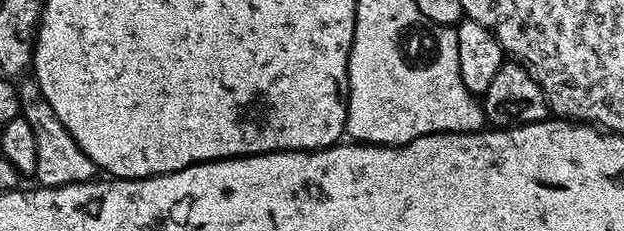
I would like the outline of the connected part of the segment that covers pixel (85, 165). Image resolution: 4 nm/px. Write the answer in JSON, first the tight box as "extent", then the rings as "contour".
{"extent":[19,77,98,187],"contour":[[[28,77],[19,84],[20,115],[34,129],[34,145],[38,145],[38,161],[36,162],[35,182],[42,187],[61,187],[71,183],[90,183],[97,178],[98,168],[86,153],[70,137],[66,125],[58,121],[54,109],[50,109],[50,101],[40,92],[35,78]]]}

